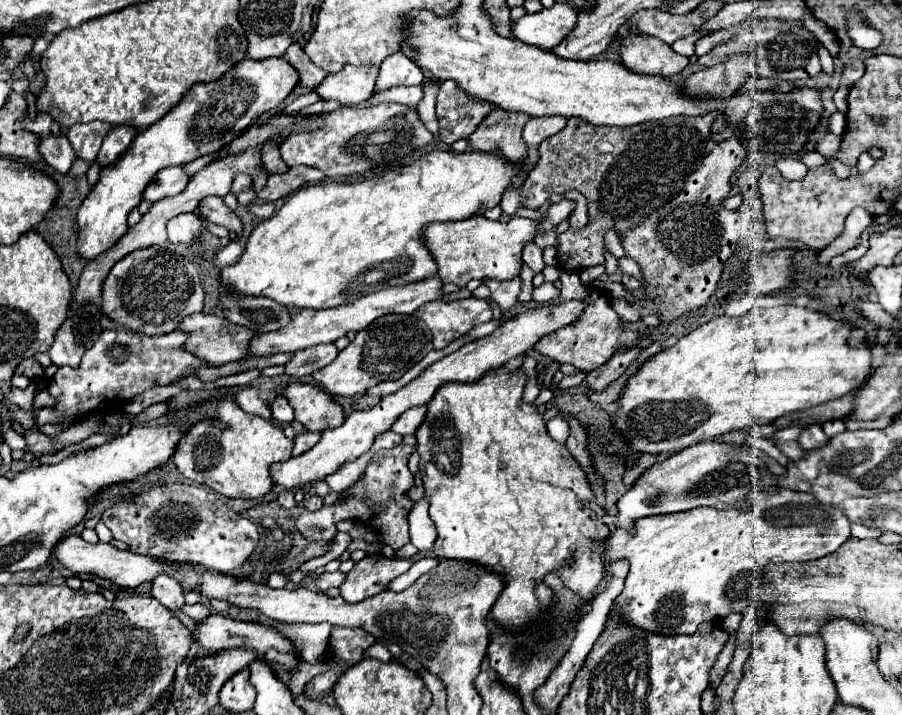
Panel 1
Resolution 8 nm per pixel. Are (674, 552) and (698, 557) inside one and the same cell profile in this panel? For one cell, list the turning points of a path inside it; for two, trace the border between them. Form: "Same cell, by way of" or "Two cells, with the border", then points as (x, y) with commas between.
Same cell, by way of (686, 554)

